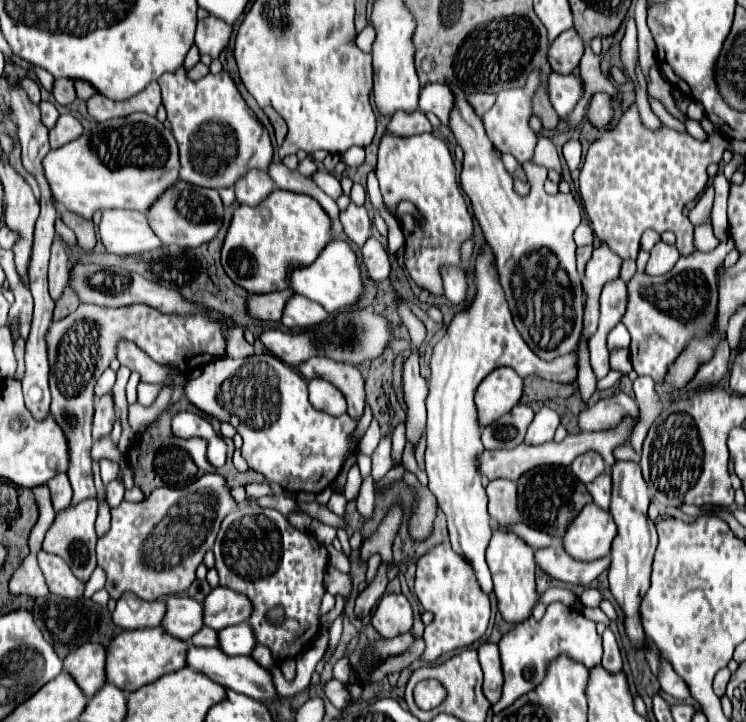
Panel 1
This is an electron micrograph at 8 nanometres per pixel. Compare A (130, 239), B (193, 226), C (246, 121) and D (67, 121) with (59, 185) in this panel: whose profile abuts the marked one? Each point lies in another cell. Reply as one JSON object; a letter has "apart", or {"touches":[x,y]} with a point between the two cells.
{"A":{"touches":[125,208]},"B":{"touches":[163,194]},"C":{"touches":[178,151]},"D":{"touches":[70,141]}}

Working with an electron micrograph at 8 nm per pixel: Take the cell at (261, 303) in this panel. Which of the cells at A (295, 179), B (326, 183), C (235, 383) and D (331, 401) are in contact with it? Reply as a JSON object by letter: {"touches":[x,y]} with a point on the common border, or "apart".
{"A":"apart","B":"apart","C":"apart","D":"apart"}

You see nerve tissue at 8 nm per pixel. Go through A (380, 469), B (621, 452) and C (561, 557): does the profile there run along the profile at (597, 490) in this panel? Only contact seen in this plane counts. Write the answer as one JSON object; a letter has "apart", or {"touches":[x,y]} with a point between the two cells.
{"A":"apart","B":"apart","C":"apart"}

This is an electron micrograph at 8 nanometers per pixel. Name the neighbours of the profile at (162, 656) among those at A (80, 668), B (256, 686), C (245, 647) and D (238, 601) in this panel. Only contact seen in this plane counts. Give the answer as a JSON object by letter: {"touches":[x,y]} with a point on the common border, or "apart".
{"A":{"touches":[105,664]},"B":{"touches":[186,653]},"C":"apart","D":"apart"}

